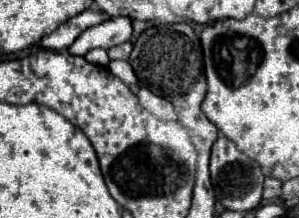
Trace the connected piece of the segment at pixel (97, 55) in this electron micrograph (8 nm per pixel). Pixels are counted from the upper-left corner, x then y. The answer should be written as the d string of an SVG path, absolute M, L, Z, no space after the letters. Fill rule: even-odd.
M95 48L95 50L89 50L85 54L85 60L91 62L91 64L97 64L97 66L107 66L109 64L109 58L107 58L107 52L103 48Z

